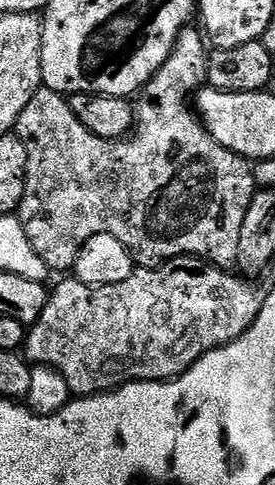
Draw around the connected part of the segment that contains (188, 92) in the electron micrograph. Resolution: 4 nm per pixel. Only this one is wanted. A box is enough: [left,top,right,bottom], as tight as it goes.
[16,26,256,273]

